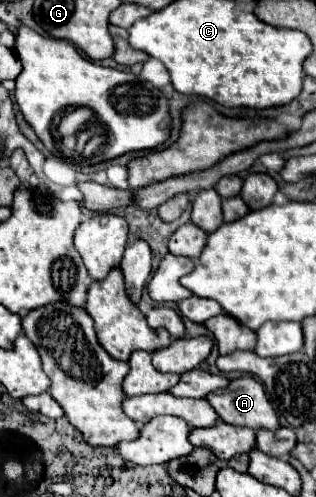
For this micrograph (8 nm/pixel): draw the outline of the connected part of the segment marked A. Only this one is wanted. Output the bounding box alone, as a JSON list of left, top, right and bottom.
[207,376,279,428]

